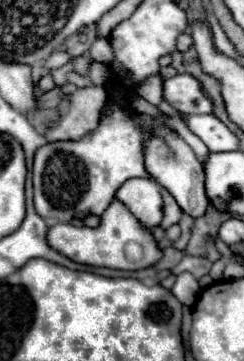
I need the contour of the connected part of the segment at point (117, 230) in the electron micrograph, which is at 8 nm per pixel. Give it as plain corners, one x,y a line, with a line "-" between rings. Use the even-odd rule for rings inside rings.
113,200
111,206
101,214
101,224
97,228
77,228
73,224
55,224
47,234
49,244
79,264
107,266
117,270
143,270
157,264
163,256
151,230
141,226
141,222
119,202
-
133,244
133,246
131,246

